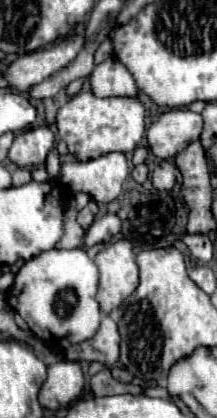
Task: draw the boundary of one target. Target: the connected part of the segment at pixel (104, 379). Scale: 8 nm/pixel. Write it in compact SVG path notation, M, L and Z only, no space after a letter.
M104 368L102 372L94 374L90 378L90 388L92 388L94 396L110 396L110 394L128 394L128 392L132 392L132 386L118 382L112 376L110 368Z

